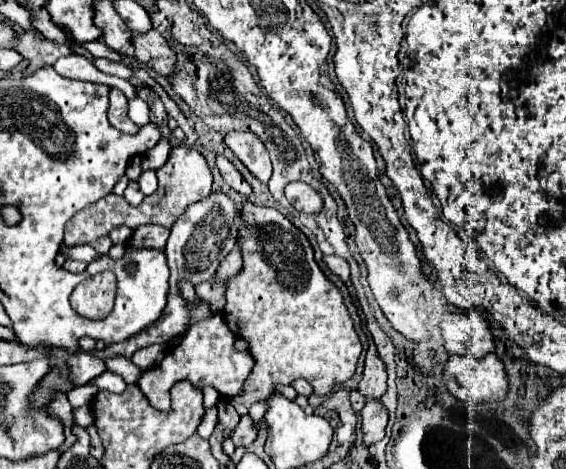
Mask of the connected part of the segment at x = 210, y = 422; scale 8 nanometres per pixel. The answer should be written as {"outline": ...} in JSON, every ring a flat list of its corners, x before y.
{"outline":[[217,406,212,407,210,409,206,409,202,422,200,423,196,431,201,438,209,439,216,426,217,418]]}

